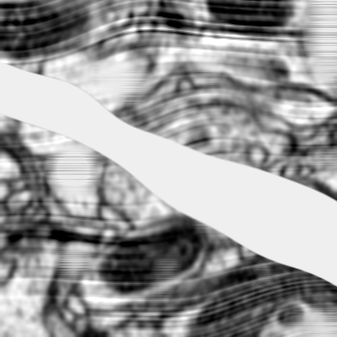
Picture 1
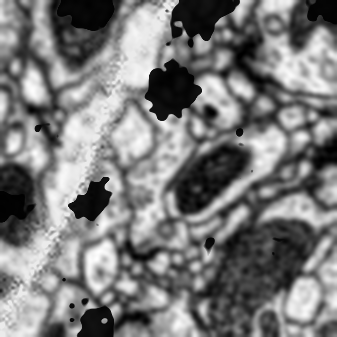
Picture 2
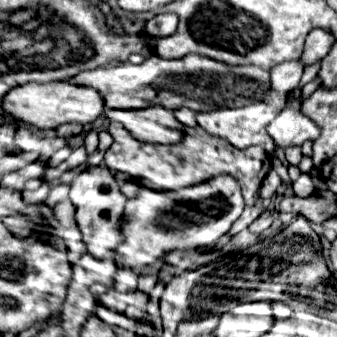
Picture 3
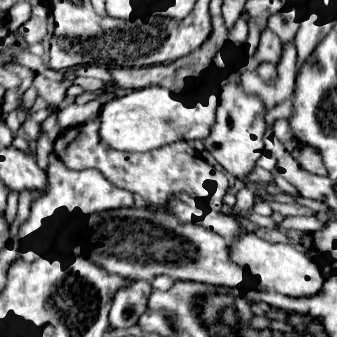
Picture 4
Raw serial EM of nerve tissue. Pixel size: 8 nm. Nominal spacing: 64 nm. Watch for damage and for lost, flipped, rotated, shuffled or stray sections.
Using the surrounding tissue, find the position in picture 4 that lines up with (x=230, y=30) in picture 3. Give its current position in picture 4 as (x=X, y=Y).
(x=70, y=299)

